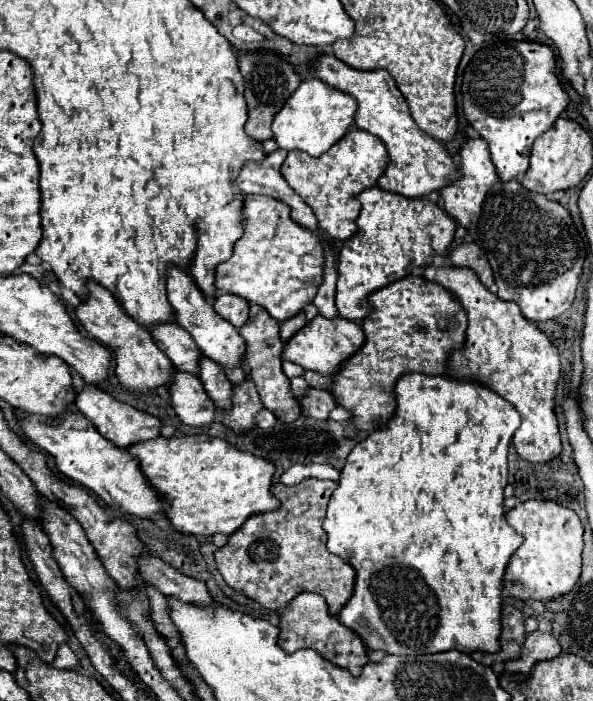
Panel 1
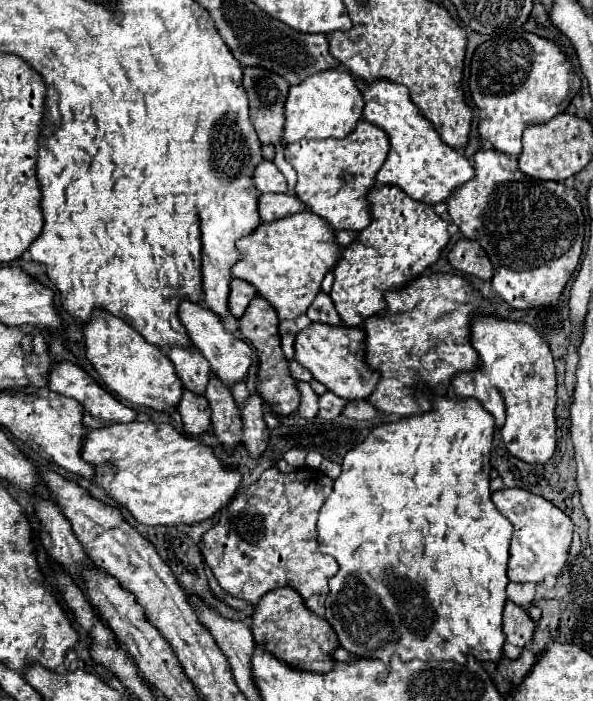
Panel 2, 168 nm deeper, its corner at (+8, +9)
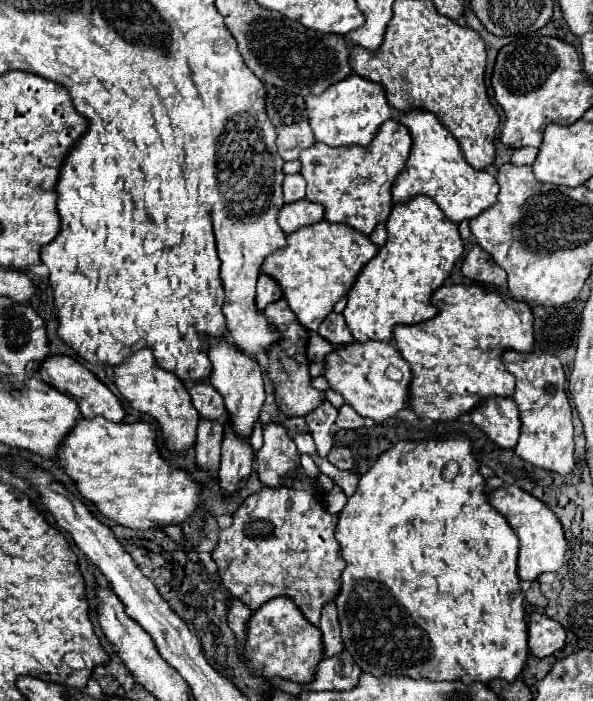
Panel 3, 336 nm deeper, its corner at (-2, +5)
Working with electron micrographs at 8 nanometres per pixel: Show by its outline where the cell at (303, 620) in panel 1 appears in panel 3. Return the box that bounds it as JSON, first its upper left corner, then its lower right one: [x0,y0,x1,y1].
[240,597,322,683]

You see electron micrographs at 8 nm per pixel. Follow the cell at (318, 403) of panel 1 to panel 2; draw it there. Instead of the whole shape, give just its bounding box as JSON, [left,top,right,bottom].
[318,391,346,419]

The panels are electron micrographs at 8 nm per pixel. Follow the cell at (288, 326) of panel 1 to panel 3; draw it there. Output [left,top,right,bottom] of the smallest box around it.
[308,331,334,377]

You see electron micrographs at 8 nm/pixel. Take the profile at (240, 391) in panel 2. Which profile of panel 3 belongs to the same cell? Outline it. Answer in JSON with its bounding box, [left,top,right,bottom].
[249,419,263,456]

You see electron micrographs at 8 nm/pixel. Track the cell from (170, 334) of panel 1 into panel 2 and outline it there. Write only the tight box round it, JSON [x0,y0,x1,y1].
[168,347,210,395]

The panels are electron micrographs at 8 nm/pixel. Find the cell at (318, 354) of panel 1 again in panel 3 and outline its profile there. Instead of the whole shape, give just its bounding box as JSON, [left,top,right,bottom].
[324,341,412,423]

